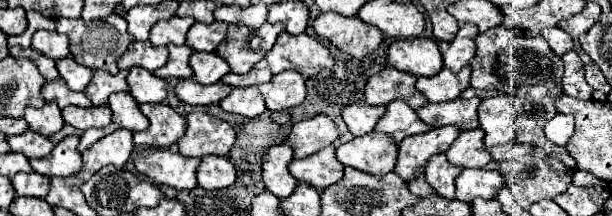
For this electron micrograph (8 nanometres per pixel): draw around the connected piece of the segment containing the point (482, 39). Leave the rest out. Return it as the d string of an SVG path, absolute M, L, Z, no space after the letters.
M495 27L485 33L479 33L475 37L477 53L469 61L473 73L471 73L471 87L475 89L489 89L489 69L499 77L499 91L509 95L513 99L513 109L517 113L515 117L515 131L519 143L529 143L544 149L549 155L557 158L571 169L576 168L576 161L564 147L556 146L545 136L543 125L547 119L555 117L555 99L563 93L563 61L557 57L547 41L537 37L515 37L505 27Z

